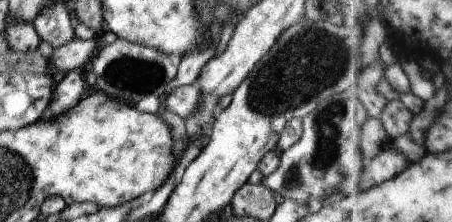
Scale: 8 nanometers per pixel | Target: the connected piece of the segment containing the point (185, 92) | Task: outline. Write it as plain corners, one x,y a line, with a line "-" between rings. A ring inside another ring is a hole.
196,83
192,85
182,85
175,88
160,101
160,112
166,111
172,115
185,118
190,117
200,105
200,91

